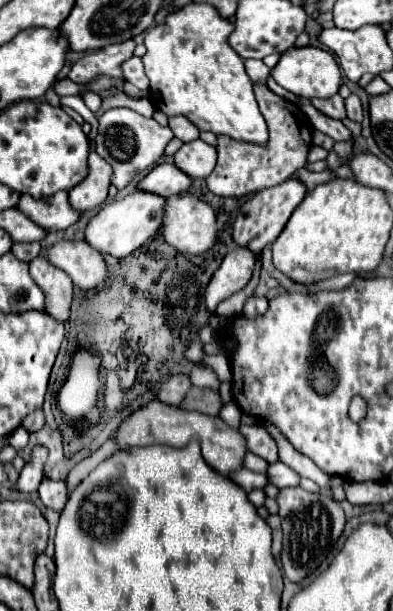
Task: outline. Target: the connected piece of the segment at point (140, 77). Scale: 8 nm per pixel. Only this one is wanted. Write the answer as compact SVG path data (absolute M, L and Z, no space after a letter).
M139 57L127 59L125 65L121 65L121 69L123 69L123 77L125 77L127 83L131 83L131 85L143 89L143 91L149 89L149 79L143 71L143 61Z

